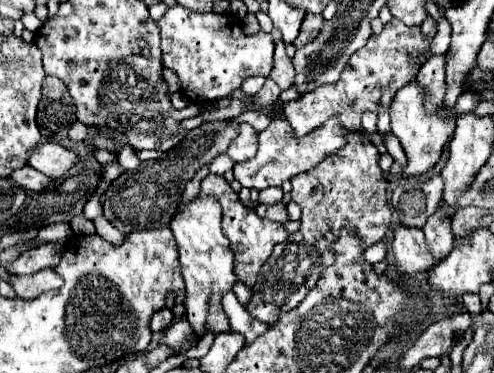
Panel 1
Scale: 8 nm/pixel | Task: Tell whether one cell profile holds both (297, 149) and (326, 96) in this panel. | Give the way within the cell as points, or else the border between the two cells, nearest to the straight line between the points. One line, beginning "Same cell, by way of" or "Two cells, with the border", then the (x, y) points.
Two cells, with the border (284, 117), (292, 127), (293, 137), (297, 139), (320, 129), (333, 117), (336, 117), (342, 126)

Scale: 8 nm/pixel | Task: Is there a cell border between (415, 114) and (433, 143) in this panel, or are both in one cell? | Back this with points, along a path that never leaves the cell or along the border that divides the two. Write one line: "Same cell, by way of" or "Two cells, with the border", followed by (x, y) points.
Same cell, by way of (429, 137)

